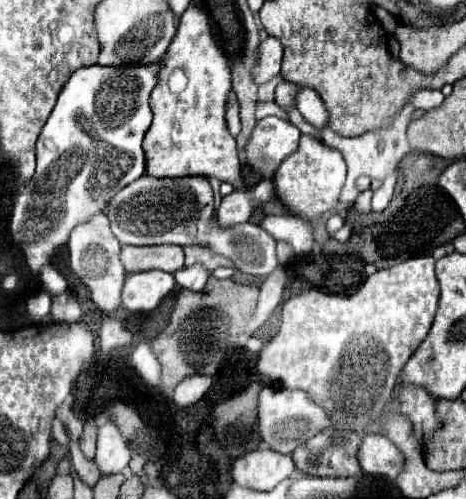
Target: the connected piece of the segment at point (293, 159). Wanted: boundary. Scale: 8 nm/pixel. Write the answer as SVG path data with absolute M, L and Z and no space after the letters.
M303 134L299 148L283 160L283 164L273 174L273 184L277 198L291 210L305 218L315 218L327 210L331 210L339 202L339 192L345 182L345 160L343 154L335 148L329 148L321 140Z

